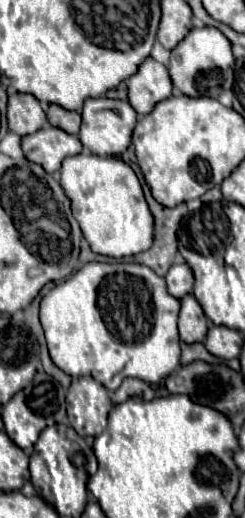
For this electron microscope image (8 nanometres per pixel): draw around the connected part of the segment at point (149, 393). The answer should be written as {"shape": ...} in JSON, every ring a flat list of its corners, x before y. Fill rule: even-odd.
{"shape":[[125,379,115,393,111,391,111,401,113,401,113,403,123,403,123,401,127,401,131,395,141,395,145,401,149,401,149,399,155,397,153,389,151,389,145,381,141,381,141,379]]}

